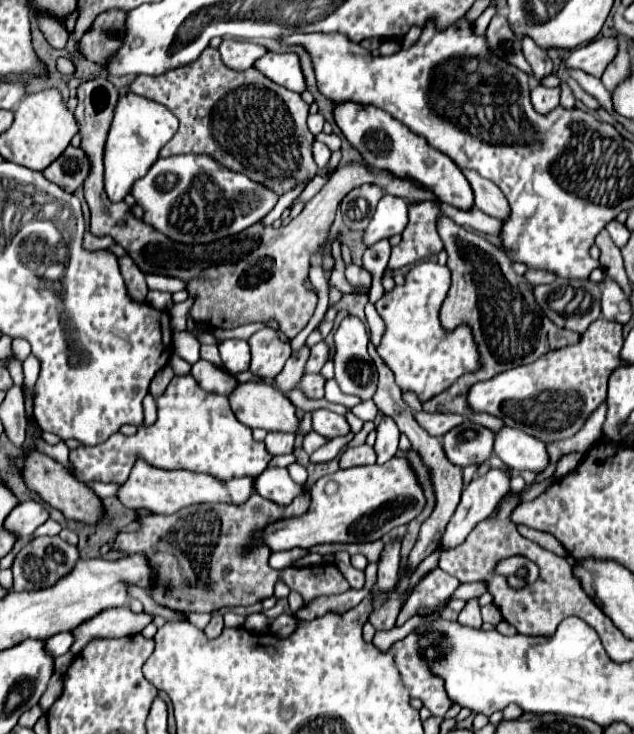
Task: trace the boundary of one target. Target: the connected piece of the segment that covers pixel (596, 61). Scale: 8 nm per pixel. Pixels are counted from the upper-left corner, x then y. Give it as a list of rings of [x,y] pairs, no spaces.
[[[614,35],[598,37],[588,45],[572,51],[572,55],[566,59],[566,67],[576,67],[596,77],[602,77],[606,65],[614,61],[616,53],[618,53],[618,39]]]

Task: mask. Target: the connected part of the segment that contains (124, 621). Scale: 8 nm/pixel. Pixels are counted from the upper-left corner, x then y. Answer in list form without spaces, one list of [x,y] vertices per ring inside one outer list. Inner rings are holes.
[[[112,607],[112,611],[100,611],[96,619],[88,619],[88,623],[80,623],[80,627],[76,627],[76,631],[72,633],[74,643],[70,647],[70,653],[78,655],[92,639],[136,635],[150,621],[150,613],[132,613],[128,607]]]

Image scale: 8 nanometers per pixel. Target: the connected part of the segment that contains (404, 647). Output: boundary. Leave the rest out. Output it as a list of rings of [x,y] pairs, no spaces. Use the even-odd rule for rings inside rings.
[[[410,633],[402,641],[396,641],[392,645],[392,657],[400,671],[402,685],[410,697],[420,699],[424,707],[432,711],[432,715],[444,717],[454,703],[444,691],[444,683],[440,683],[440,679],[428,671],[428,663],[420,659],[420,645],[416,643],[416,635]]]

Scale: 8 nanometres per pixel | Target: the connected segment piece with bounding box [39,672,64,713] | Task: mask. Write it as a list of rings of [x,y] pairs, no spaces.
[[[55,672],[51,677],[48,687],[42,695],[39,705],[46,713],[63,691],[64,675]]]

